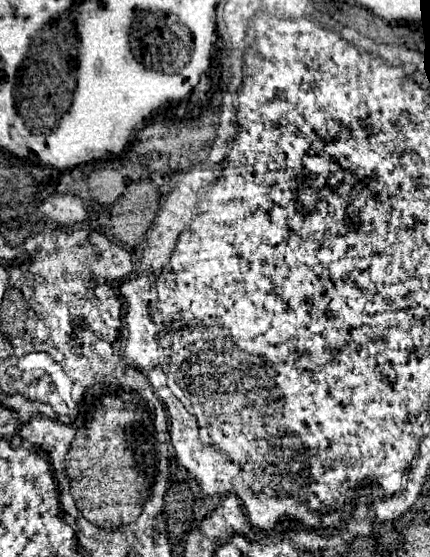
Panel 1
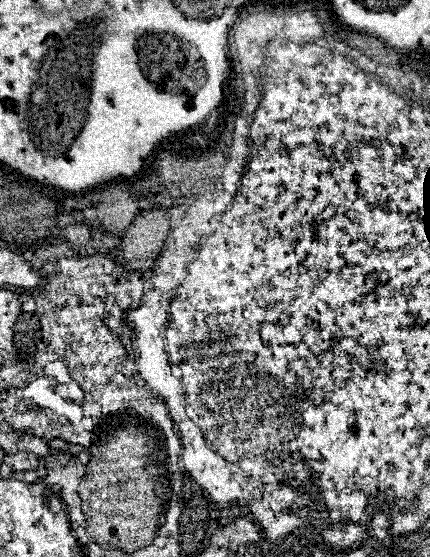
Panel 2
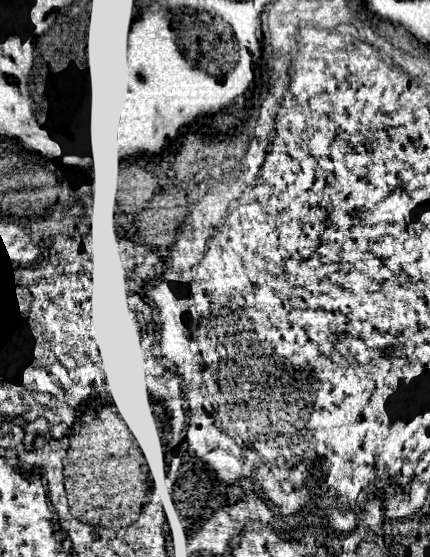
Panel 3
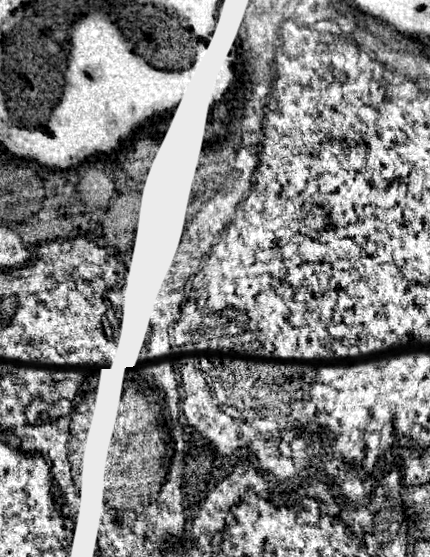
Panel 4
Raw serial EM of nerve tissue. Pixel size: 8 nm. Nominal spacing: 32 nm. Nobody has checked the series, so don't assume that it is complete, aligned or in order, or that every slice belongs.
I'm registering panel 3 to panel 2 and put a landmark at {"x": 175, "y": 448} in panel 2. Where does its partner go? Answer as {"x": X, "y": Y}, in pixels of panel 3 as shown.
{"x": 181, "y": 428}

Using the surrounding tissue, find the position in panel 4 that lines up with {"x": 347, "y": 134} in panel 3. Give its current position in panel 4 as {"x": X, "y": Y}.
{"x": 337, "y": 131}

